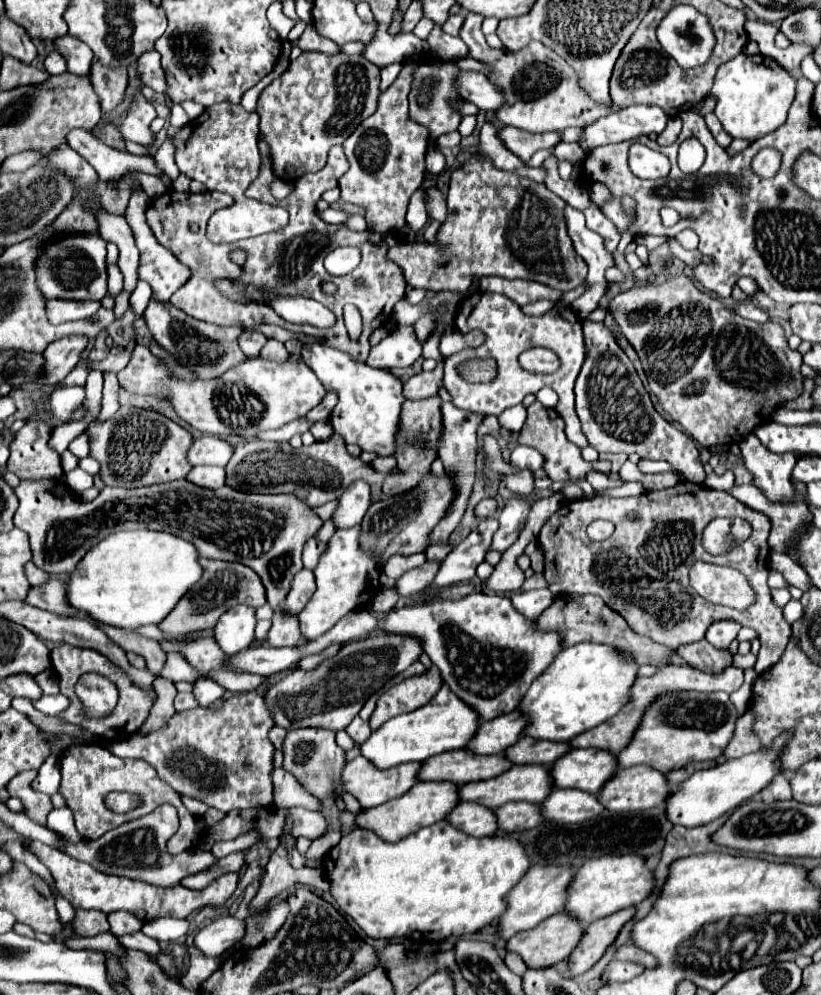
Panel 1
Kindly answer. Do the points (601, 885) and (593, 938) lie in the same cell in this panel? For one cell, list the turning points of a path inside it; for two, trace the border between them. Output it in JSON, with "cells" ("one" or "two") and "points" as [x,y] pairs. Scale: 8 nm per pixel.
{"cells":"two","points":[[585,926],[595,920],[600,920],[605,918],[605,916],[619,912],[619,910],[635,907]]}

